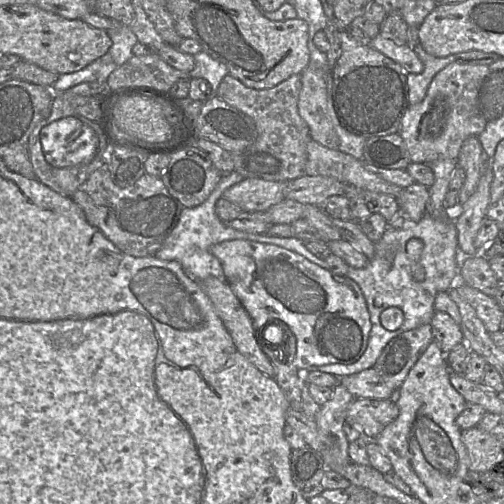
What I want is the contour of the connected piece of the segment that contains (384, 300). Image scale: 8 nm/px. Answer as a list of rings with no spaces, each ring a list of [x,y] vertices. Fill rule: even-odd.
[[[425,215],[417,222],[407,220],[400,229],[387,227],[382,237],[374,243],[374,255],[363,268],[348,268],[346,276],[360,287],[367,304],[371,330],[368,345],[363,355],[354,363],[329,364],[312,368],[343,378],[372,368],[384,347],[394,337],[402,332],[413,330],[421,325],[430,324],[433,315],[435,297],[440,292],[448,292],[459,281],[459,262],[461,255],[458,251],[457,229],[455,222],[445,217],[432,217]],[[412,238],[422,241],[422,250],[419,260],[409,255],[406,250],[407,242]],[[420,263],[425,270],[425,278],[417,281],[412,277],[411,265]],[[388,307],[397,307],[404,314],[402,325],[390,331],[385,329],[380,322],[380,314]]]

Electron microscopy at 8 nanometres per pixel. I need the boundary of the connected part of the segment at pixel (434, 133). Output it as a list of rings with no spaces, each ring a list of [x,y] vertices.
[[[453,62],[438,72],[431,81],[424,99],[409,106],[400,123],[402,137],[411,162],[432,163],[437,160],[457,160],[464,140],[478,136],[487,121],[479,107],[482,84],[491,74],[487,65]]]

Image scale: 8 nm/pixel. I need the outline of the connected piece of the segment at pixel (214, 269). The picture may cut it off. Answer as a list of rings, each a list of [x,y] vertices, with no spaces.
[[[235,171],[229,175],[223,175],[215,189],[202,204],[193,208],[184,207],[180,213],[177,225],[164,240],[161,248],[156,252],[155,257],[164,261],[179,262],[185,273],[194,280],[203,280],[207,277],[215,277],[219,280],[225,280],[221,262],[210,252],[211,246],[227,240],[246,239],[283,247],[300,254],[321,268],[328,269],[327,262],[308,251],[304,245],[304,242],[300,239],[295,237],[282,238],[267,234],[242,232],[226,225],[217,217],[215,213],[217,201],[222,197],[222,194],[227,188],[241,182],[243,179],[243,176]]]

